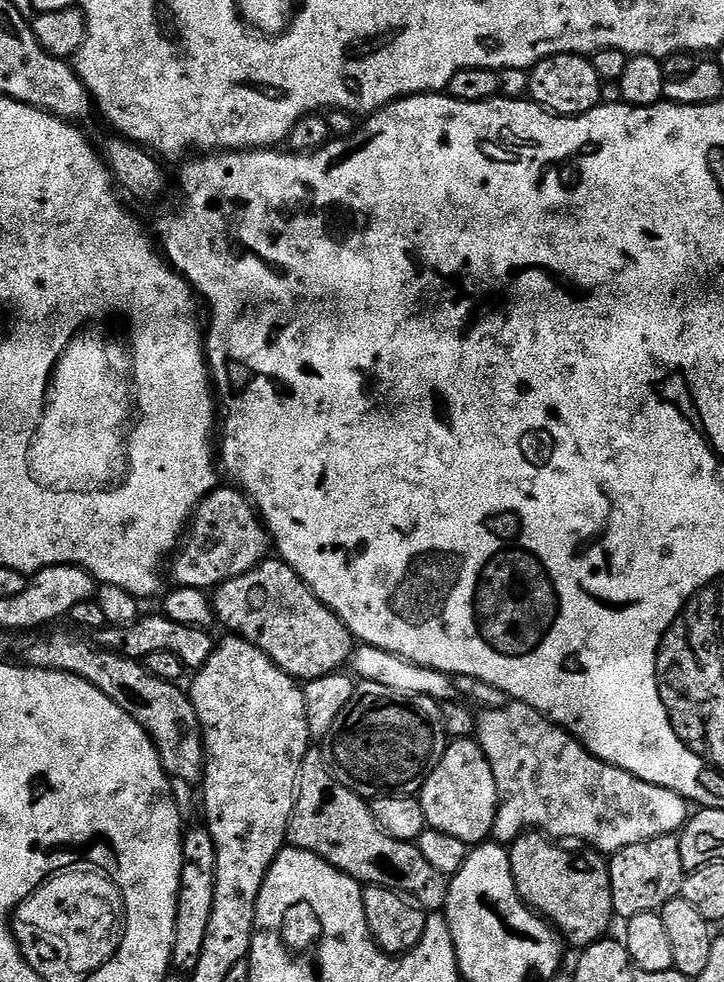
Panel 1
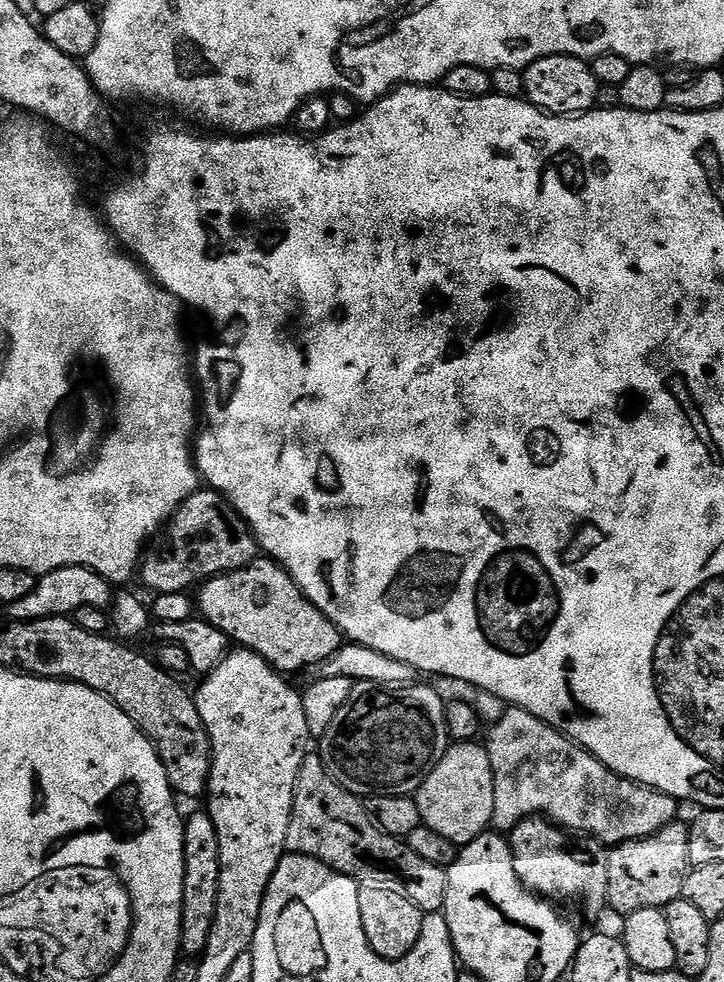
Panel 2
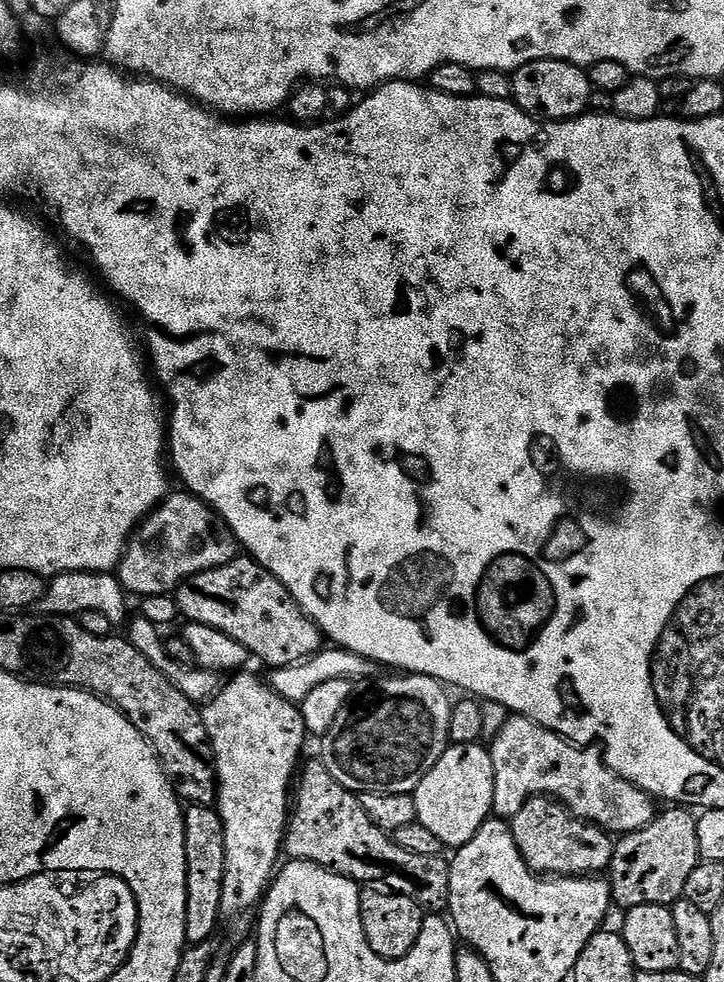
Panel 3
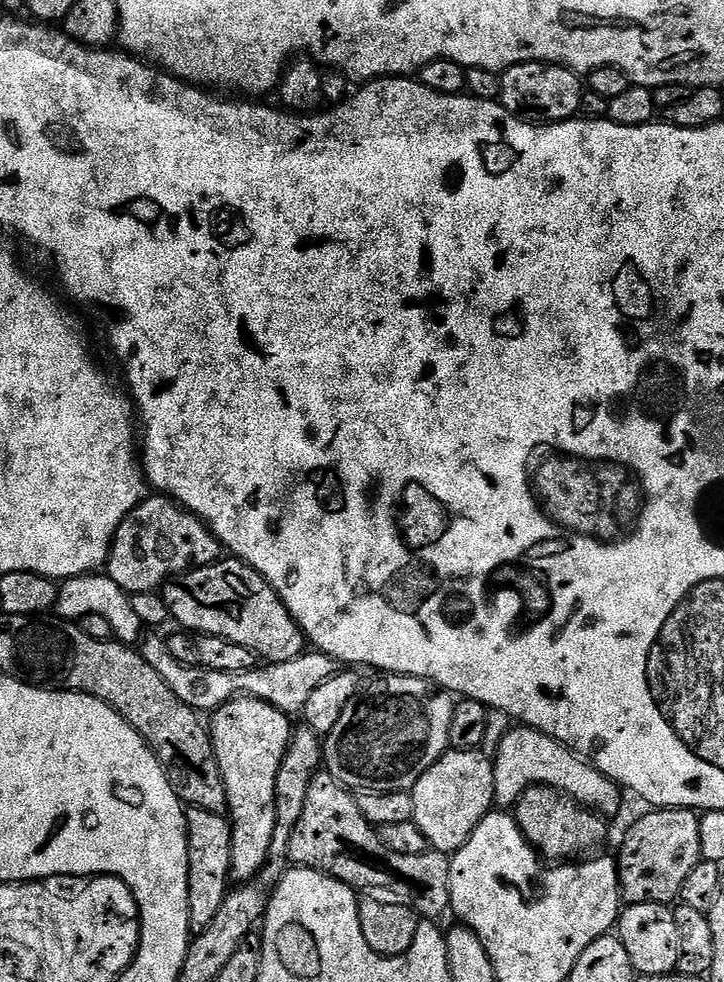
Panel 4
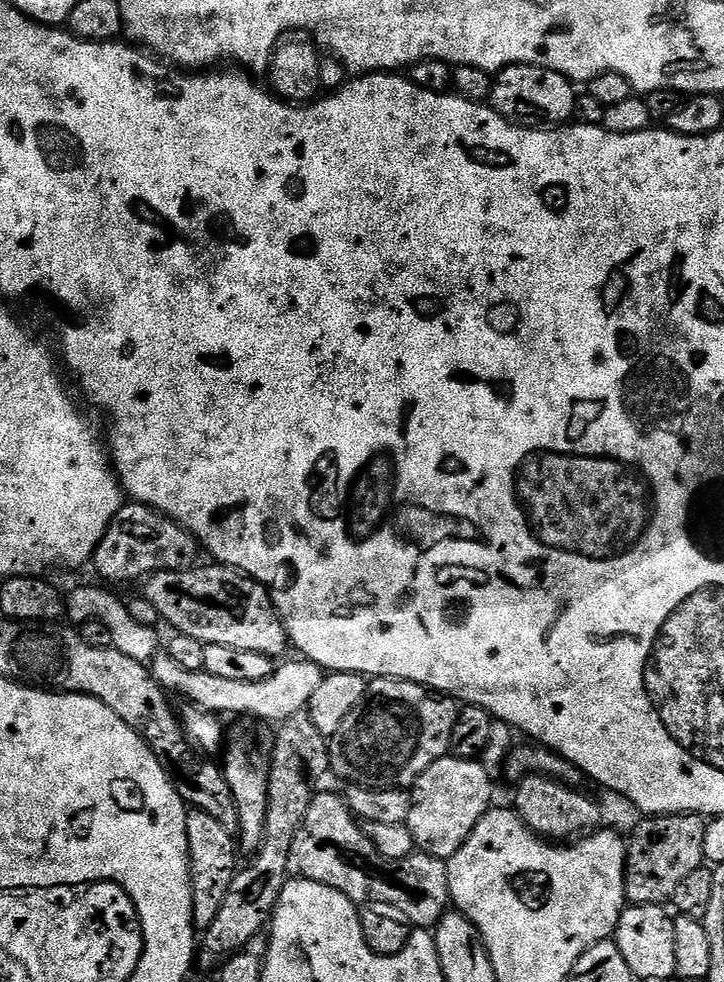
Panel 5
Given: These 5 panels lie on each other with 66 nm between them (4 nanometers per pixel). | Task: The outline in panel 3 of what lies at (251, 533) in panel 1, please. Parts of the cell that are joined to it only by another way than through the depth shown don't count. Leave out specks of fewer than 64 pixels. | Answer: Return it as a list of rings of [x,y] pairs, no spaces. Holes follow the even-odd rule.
[[[187,490],[179,491],[165,496],[164,501],[140,521],[124,550],[118,579],[125,593],[133,597],[175,593],[185,580],[193,580],[206,570],[221,568],[237,559],[236,535],[198,497]]]

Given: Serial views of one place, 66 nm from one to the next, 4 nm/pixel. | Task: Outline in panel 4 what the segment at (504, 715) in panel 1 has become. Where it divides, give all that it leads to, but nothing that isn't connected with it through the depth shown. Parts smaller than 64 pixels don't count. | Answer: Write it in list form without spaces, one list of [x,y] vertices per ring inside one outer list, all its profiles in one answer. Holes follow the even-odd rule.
[[[516,726],[508,731],[492,760],[492,769],[496,787],[494,804],[500,810],[515,809],[518,798],[522,798],[525,790],[536,784],[545,784],[547,788],[565,792],[571,800],[577,800],[584,808],[605,818],[611,818],[620,808],[622,789],[616,781],[603,776],[595,763],[581,758],[565,744],[559,744],[536,728]]]

